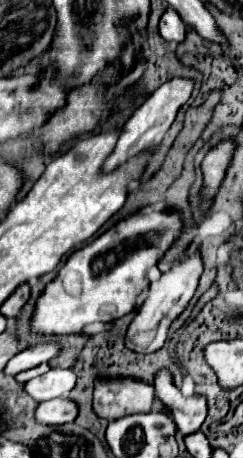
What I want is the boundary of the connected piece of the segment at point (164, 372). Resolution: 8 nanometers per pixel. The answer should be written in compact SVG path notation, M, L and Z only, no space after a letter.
M162 368L156 372L156 380L154 388L156 388L156 398L170 410L178 432L182 436L188 436L196 430L200 430L202 422L206 420L206 396L202 394L192 394L192 396L184 396L172 378L172 372L168 368Z

